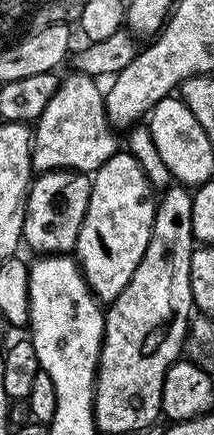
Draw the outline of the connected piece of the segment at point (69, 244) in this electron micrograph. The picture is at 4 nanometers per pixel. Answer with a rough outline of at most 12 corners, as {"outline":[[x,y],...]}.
{"outline":[[89,173],[31,181],[22,242],[69,255],[88,212]]}

